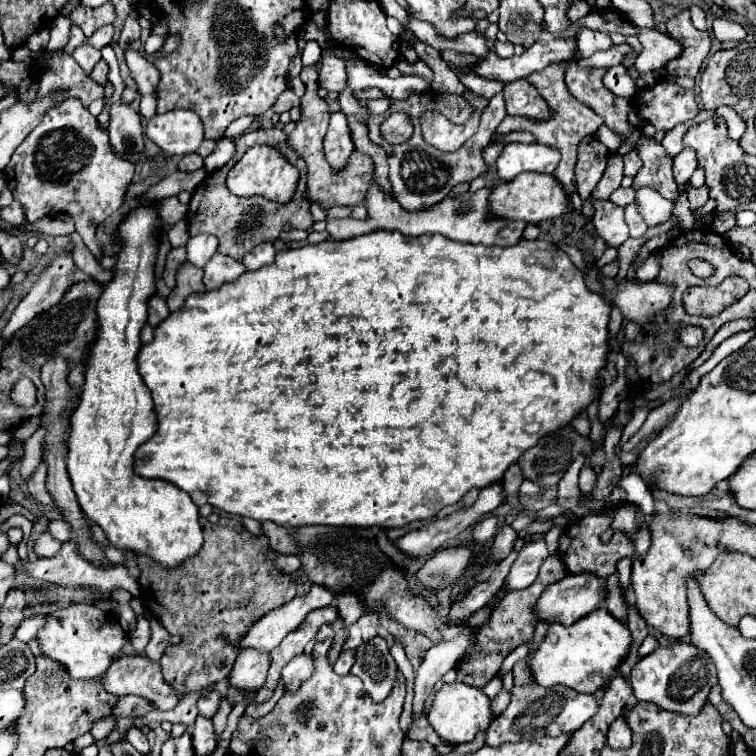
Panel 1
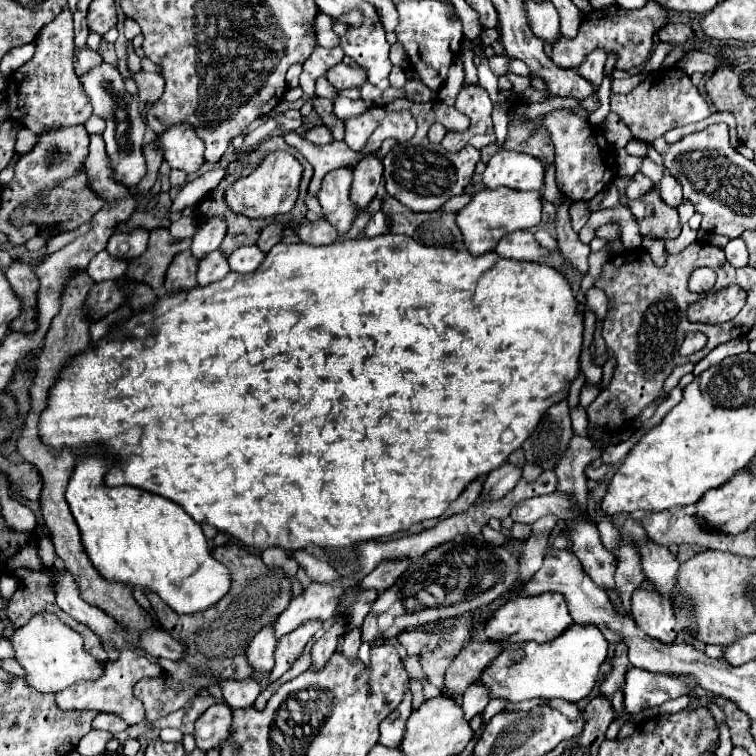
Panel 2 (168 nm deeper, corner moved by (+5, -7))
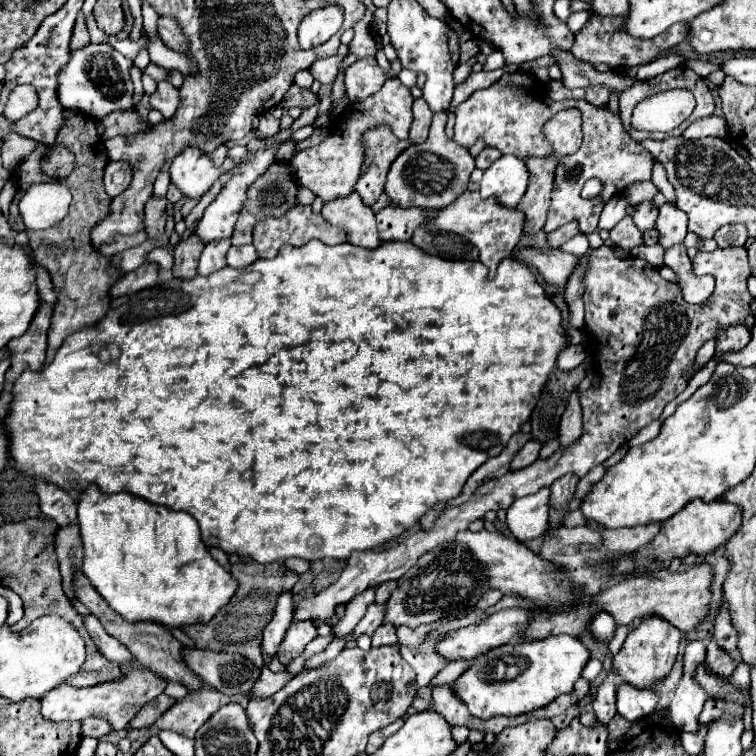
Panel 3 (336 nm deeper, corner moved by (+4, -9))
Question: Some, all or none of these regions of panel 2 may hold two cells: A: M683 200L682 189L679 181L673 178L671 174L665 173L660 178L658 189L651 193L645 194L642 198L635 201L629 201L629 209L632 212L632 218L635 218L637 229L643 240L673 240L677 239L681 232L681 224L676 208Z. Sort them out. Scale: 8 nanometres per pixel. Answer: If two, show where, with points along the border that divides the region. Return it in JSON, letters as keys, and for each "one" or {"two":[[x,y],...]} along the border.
{"A":{"two":[[658,189],[658,196],[668,206],[675,209]]}}

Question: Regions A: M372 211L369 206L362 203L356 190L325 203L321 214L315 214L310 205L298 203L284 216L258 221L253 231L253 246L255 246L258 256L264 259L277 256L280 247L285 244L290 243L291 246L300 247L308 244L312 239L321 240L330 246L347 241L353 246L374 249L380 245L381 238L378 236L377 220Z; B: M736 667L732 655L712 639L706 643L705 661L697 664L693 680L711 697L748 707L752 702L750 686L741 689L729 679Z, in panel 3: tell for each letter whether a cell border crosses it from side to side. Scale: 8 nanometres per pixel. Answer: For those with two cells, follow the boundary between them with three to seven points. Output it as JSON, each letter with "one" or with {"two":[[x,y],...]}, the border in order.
{"A":{"two":[[320,215],[329,223],[339,227],[346,234],[347,240]]},"B":{"two":[[704,662],[710,670],[721,676],[728,677]]}}

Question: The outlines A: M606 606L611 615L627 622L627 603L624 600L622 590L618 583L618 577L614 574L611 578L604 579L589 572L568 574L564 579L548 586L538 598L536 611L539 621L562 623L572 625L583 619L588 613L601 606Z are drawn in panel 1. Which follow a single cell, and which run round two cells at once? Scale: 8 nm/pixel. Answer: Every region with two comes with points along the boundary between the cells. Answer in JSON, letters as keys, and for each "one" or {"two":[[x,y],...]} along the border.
{"A":{"two":[[606,579],[607,596],[604,604]]}}

